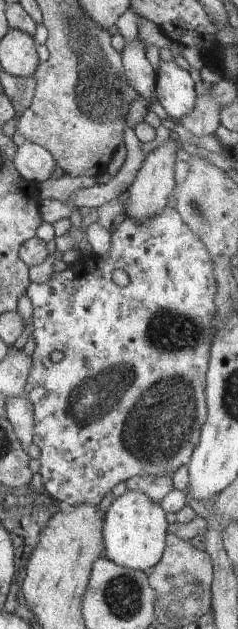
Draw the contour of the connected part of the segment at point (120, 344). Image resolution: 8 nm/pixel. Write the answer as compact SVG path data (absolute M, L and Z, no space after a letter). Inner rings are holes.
M168 206L159 215L147 220L144 224L138 224L127 217L118 229L111 234L110 250L104 258L97 257L95 254L93 256L83 255L75 264L68 266L66 271L58 274L54 273L53 275L54 276L51 278L50 282L31 284L26 294L32 301L32 306L34 307L31 329L34 338L36 338L36 349L30 356L32 361L31 371L29 372L29 377L25 384L25 394L33 408L34 436L32 443L40 448L39 475L42 477L43 485L47 494L53 499L53 501L57 504L65 501L71 506L80 506L83 504L98 506L104 497L106 497L110 491L112 492L112 489L114 489L114 487L119 483L126 482L128 479L135 476L172 477L180 467L188 464L188 461L190 461L193 450L198 446L200 431L202 430L204 423L207 421L207 402L205 397L205 388L207 385L206 375L210 360L209 350L211 349L211 343L214 339L214 327L212 321L213 316L215 315L215 305L217 303L215 297L216 293L220 291L220 285L213 277L213 262L210 260L209 252L206 250L204 243L182 222L176 209ZM116 269L124 271L124 273L126 273L130 278L130 283L126 283L126 285L118 285L118 283L112 279L112 273L114 273Z

